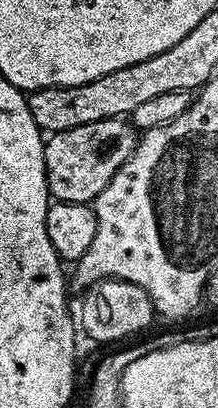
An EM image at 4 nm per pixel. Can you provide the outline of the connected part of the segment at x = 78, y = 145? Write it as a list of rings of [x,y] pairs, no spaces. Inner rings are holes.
[[[124,118],[90,122],[86,126],[74,126],[70,130],[51,133],[44,141],[44,165],[51,199],[75,204],[95,201],[96,196],[106,190],[110,178],[114,178],[114,174],[118,174],[122,165],[132,157],[137,139],[138,130]]]

